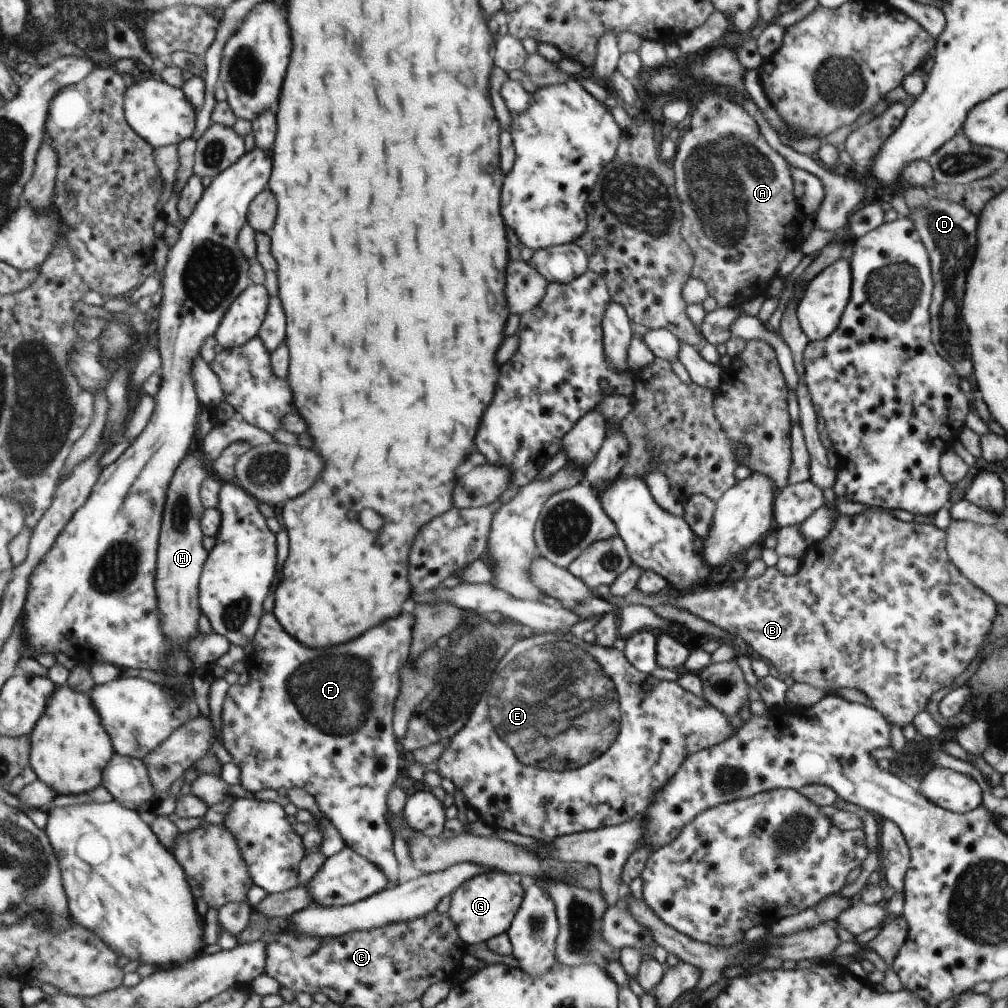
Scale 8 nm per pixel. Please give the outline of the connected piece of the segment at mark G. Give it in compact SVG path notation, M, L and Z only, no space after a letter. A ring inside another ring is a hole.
M487 869L486 872L467 879L452 892L450 909L446 914L451 920L456 920L456 924L460 924L459 936L466 946L487 943L511 929L524 892L520 882L516 882L510 874Z

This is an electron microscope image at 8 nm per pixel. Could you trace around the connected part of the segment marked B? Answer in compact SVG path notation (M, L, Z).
M832 507L832 509L835 510L835 527L824 541L808 546L805 556L801 560L800 570L796 572L796 575L785 576L775 567L770 567L759 578L744 577L730 584L730 586L724 586L724 588L718 588L718 590L712 590L706 586L705 589L694 590L688 594L679 594L677 596L670 596L666 592L660 592L658 595L648 595L637 588L644 570L632 564L626 572L614 580L614 583L608 589L603 591L603 598L618 608L640 605L654 609L668 604L673 608L682 611L686 610L694 614L698 619L714 624L717 628L720 628L720 631L727 633L728 638L740 636L756 654L766 658L774 668L778 669L779 673L792 676L796 683L811 684L812 664L810 664L810 660L812 660L812 656L832 656L828 660L820 660L820 676L824 678L822 688L826 690L857 689L868 697L868 700L872 702L872 707L877 712L882 713L888 721L891 721L891 724L904 729L907 725L913 723L914 718L920 712L927 710L928 700L930 700L930 696L934 692L950 686L968 668L968 664L974 660L974 656L978 654L978 648L982 646L982 642L990 633L990 628L993 628L992 622L995 622L994 616L997 616L995 600L988 596L987 593L984 593L982 589L978 589L971 581L964 578L959 570L955 568L955 565L951 563L946 550L947 533L937 528L934 523L902 522L902 520L894 518L888 510L880 507L868 507L864 512L855 516L841 515L835 507Z

